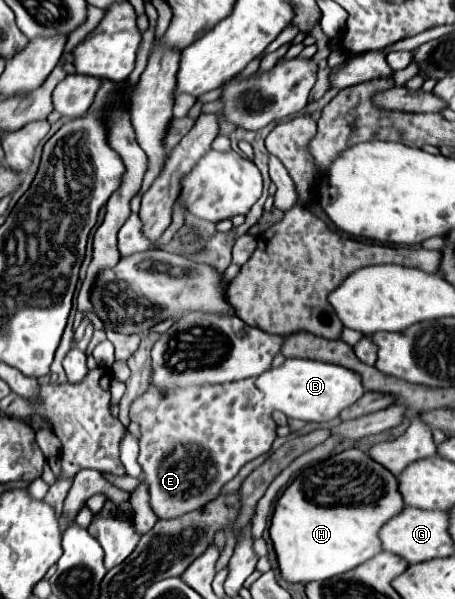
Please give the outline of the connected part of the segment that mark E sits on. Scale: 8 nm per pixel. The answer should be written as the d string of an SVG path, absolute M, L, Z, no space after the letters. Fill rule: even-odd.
M255 378L225 384L181 386L167 392L149 384L147 390L135 398L129 408L129 418L139 424L141 432L137 462L143 470L143 482L149 488L149 506L159 520L171 520L205 506L221 494L221 488L235 478L247 462L271 450L277 438L277 424L271 410L261 402L263 394L255 386Z

